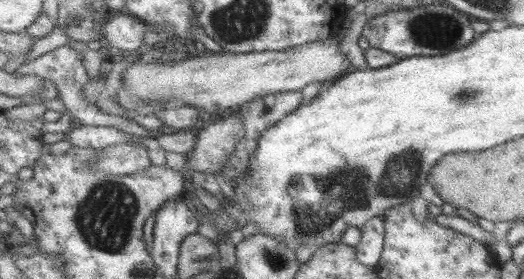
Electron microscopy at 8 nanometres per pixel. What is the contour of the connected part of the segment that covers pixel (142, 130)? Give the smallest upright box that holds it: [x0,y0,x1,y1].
[17,46,155,137]

